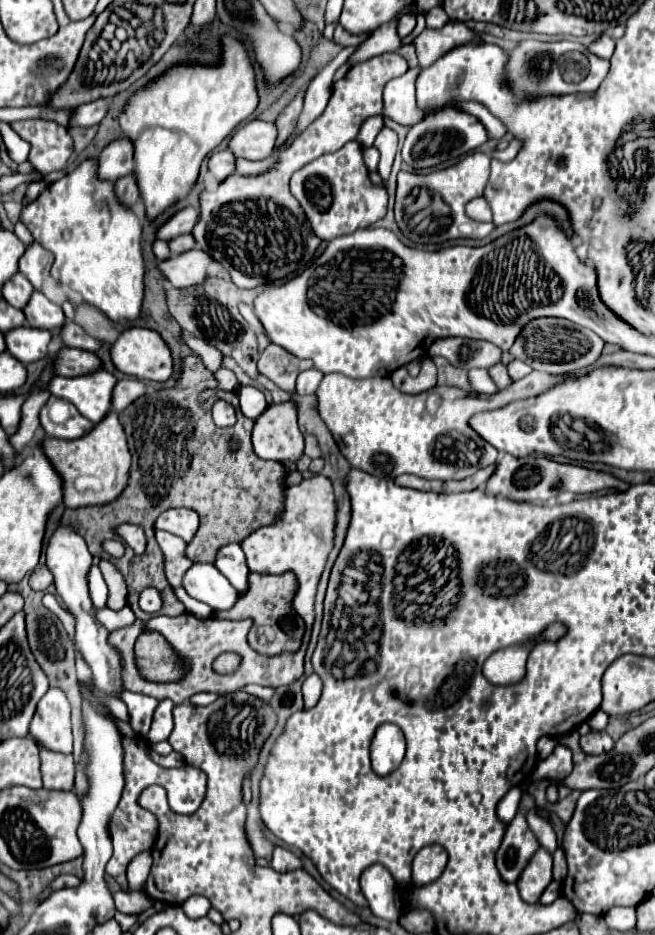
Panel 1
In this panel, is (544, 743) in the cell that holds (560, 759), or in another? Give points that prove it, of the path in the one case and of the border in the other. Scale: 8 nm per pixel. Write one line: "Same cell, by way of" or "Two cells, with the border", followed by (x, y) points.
Two cells, with the border (538, 761), (547, 759), (549, 755), (553, 753), (556, 743), (559, 740)

